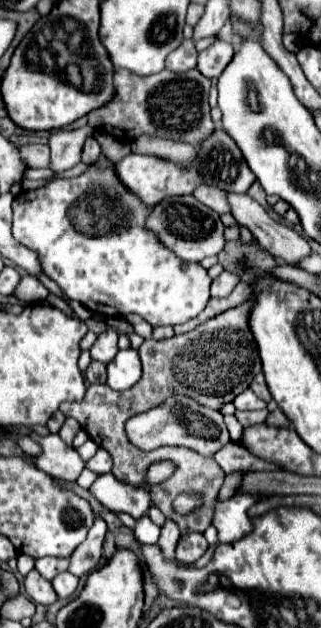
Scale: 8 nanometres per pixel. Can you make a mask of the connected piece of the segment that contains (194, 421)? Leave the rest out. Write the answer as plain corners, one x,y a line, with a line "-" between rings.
171,395
161,405
131,417
127,421
127,435
133,445
139,449
155,449
161,445
181,445
197,451
203,457
213,457
221,447
225,447
231,439
227,427
223,423
223,415
215,409
203,407
185,395

